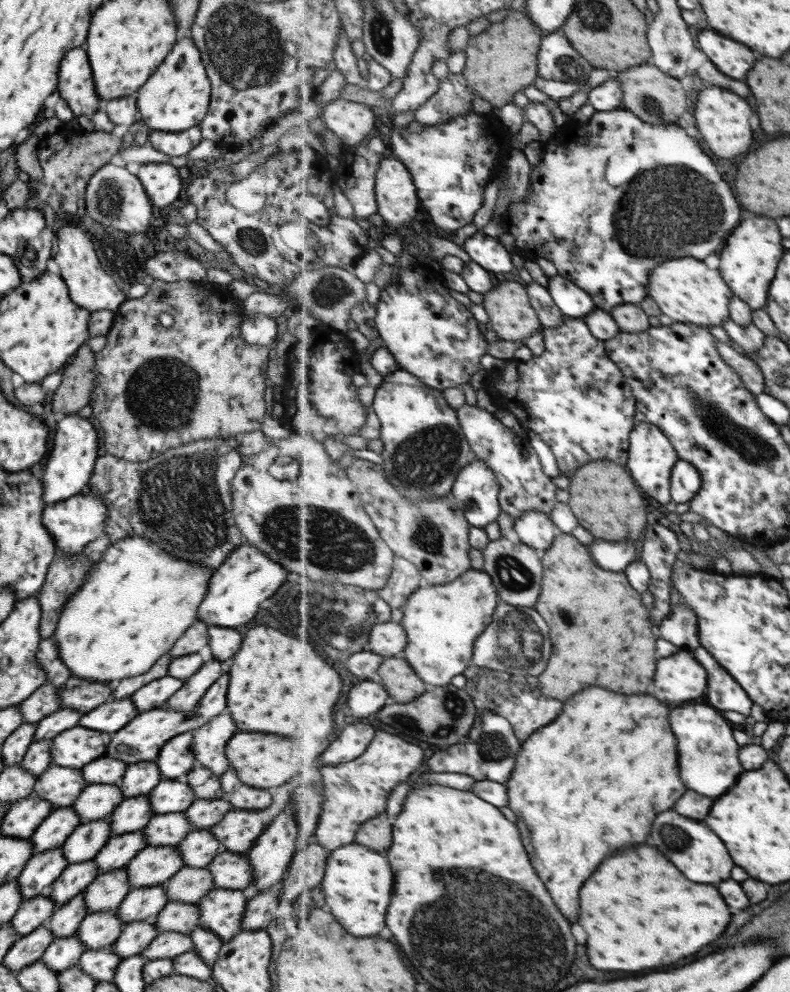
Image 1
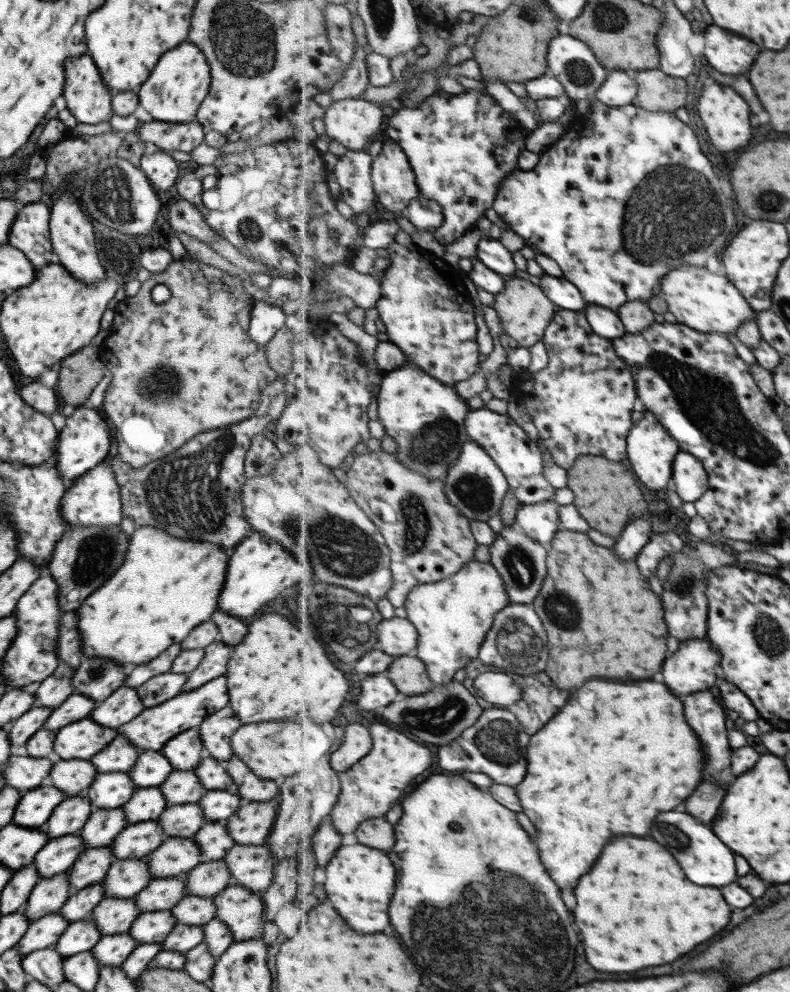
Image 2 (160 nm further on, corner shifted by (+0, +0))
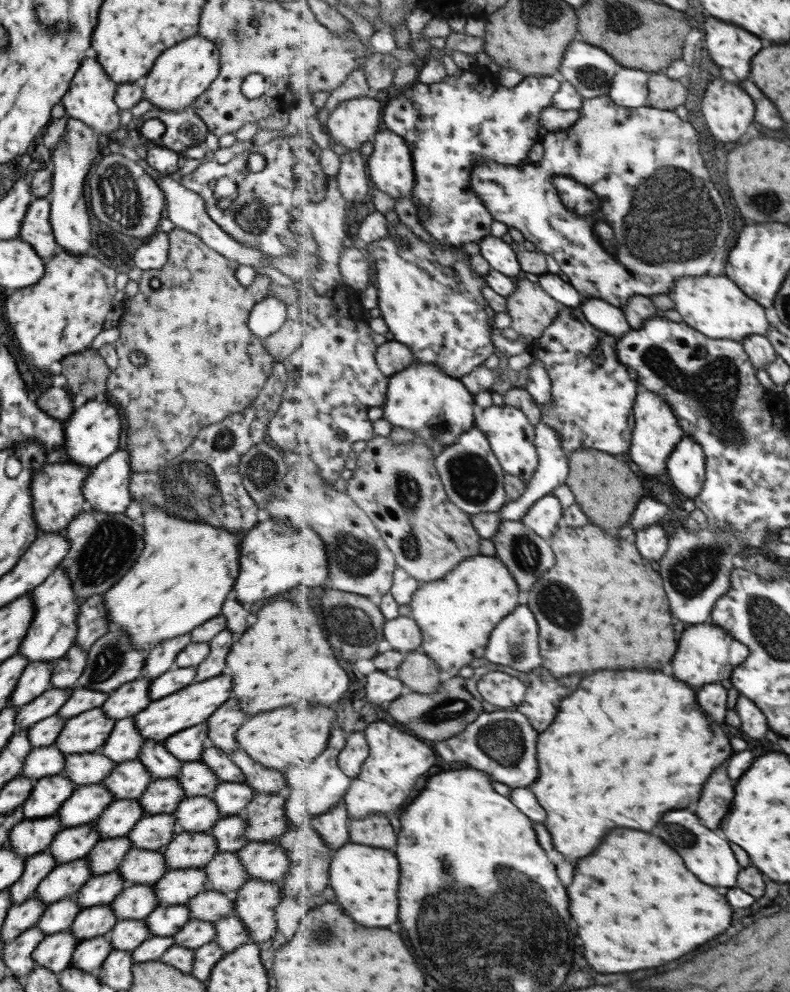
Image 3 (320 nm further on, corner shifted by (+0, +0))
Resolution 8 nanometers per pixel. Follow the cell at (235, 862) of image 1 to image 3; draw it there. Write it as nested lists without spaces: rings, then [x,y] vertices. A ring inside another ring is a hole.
[[[275,840],[249,841],[235,854],[239,857],[249,879],[280,883],[290,866],[286,852]]]

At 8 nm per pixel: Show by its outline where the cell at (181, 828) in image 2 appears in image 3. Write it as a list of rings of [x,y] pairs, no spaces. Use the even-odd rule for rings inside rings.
[[[210,795],[183,797],[172,812],[175,815],[174,830],[183,832],[207,832],[221,814]]]

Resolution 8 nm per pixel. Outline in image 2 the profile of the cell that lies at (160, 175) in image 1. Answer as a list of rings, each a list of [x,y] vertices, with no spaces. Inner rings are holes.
[[[153,152],[153,154],[144,154],[139,160],[139,170],[143,171],[147,182],[151,184],[154,190],[167,190],[174,185],[179,175],[183,172],[181,165],[167,152]]]

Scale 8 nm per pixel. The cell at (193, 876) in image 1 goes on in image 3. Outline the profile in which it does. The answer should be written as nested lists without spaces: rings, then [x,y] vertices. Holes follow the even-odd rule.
[[[216,852],[201,870],[206,876],[205,890],[228,895],[249,879],[239,857],[230,852]]]

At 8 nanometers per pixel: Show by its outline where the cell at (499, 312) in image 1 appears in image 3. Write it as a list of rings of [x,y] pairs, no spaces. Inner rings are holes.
[[[520,277],[515,293],[508,298],[511,327],[530,343],[540,339],[566,306],[551,297],[539,282]]]

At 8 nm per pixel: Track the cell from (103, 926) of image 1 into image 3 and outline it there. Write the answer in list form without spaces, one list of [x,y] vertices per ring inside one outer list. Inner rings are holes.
[[[127,884],[108,907],[116,914],[117,920],[144,919],[158,906],[152,885]]]

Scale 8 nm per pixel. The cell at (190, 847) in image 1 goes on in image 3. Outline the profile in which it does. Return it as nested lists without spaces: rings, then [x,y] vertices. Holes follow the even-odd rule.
[[[243,814],[221,816],[207,831],[216,844],[217,852],[235,853],[248,843],[244,837],[246,820]]]

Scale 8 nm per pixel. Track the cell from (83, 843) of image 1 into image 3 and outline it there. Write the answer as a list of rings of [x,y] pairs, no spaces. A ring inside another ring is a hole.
[[[115,799],[92,824],[100,838],[119,838],[126,836],[142,816],[145,812],[138,799]]]

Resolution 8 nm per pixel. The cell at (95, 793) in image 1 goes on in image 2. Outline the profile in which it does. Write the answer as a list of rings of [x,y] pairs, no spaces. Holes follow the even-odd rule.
[[[126,772],[96,773],[83,794],[89,799],[93,810],[121,808],[131,798],[135,788]]]

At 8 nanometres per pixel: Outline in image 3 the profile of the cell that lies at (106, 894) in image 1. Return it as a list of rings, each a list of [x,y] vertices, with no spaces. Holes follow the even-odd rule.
[[[131,847],[123,856],[116,871],[127,884],[155,884],[167,871],[160,850],[152,851]]]

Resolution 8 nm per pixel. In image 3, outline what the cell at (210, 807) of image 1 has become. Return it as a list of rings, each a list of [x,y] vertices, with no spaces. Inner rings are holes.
[[[218,782],[210,795],[221,816],[241,814],[255,792],[243,783]]]

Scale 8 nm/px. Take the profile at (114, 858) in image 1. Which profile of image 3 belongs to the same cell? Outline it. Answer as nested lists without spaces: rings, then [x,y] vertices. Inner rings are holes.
[[[154,814],[142,816],[126,834],[132,847],[157,851],[165,847],[175,833],[175,815]]]

